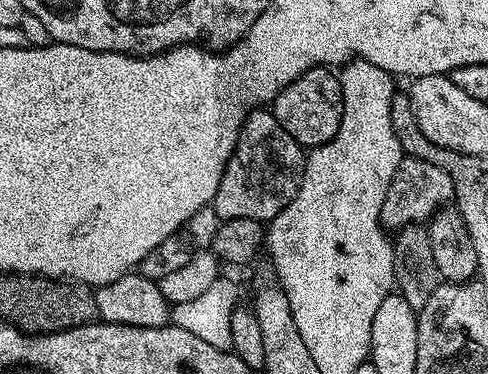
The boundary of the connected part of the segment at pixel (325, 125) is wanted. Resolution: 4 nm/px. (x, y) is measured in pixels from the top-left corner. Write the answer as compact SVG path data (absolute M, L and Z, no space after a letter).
M325 66L306 70L275 97L273 113L281 128L285 128L285 132L289 132L289 136L293 136L293 140L297 140L304 148L314 148L333 140L333 136L337 136L341 128L343 115L339 74Z

